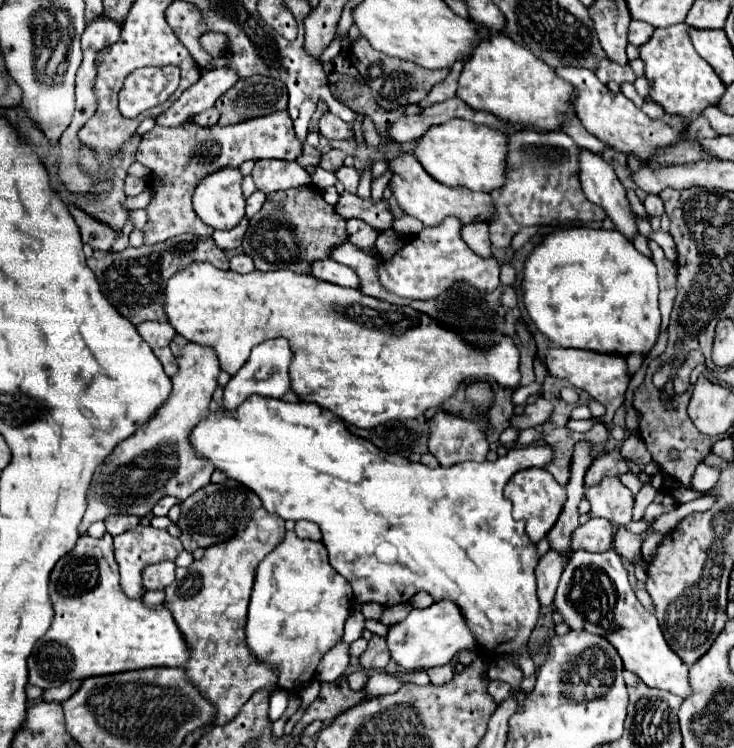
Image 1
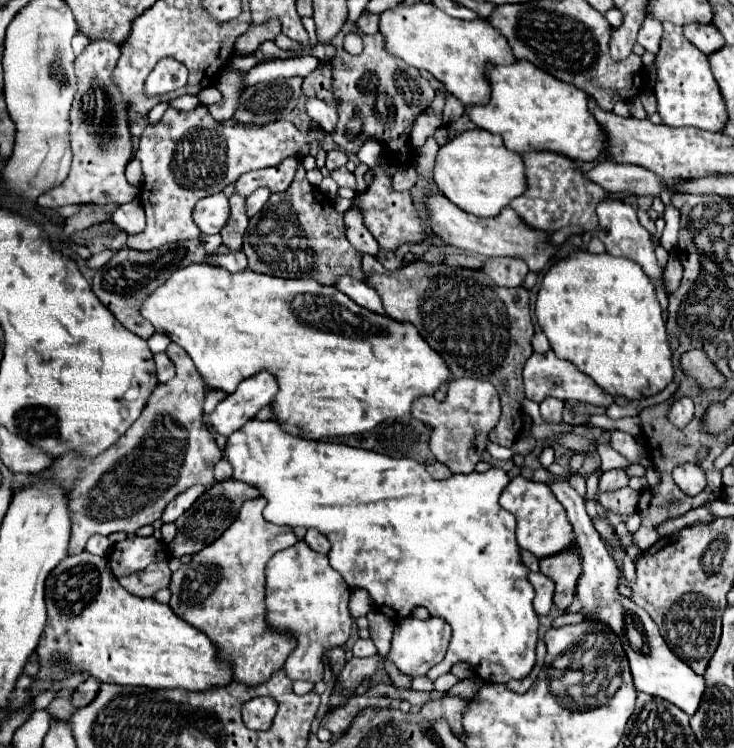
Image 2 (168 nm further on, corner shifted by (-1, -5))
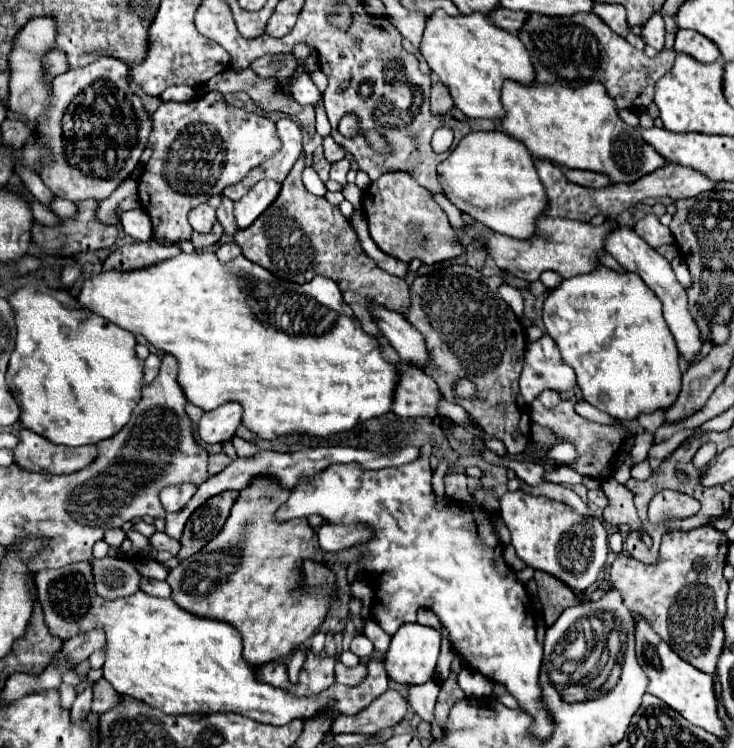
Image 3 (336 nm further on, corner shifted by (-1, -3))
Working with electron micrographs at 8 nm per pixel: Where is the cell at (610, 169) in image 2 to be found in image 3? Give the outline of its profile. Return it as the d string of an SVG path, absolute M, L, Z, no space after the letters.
M562 167L562 171L570 181L584 185L584 187L606 187L612 183L608 175L596 173L596 171L582 171L582 169L568 169L568 167Z

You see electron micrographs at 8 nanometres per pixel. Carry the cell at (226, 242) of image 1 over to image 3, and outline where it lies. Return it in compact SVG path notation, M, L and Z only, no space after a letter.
M224 197L224 201L222 201L222 205L218 207L218 221L220 221L220 225L224 227L224 233L226 233L228 237L234 237L236 231L240 229L240 227L236 225L236 219L234 219L234 203L232 203L230 199L226 199L226 197Z

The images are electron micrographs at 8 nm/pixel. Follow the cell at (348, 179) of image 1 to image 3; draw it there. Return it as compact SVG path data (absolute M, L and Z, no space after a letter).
M342 159L338 163L332 165L330 169L330 179L332 181L338 181L340 185L346 185L346 173L350 171L350 161L348 159Z

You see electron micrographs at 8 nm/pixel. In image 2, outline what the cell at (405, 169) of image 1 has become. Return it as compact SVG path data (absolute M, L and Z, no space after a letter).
M442 193L426 197L424 203L428 207L430 225L432 225L432 231L436 233L436 237L440 237L442 241L446 241L458 249L464 249L470 253L480 253L486 257L518 257L518 259L524 259L528 269L534 273L540 273L546 267L546 263L552 261L558 253L558 247L554 247L550 243L550 233L526 225L522 221L522 217L518 217L518 213L514 213L514 209L510 209L510 207L504 209L500 213L500 217L482 219L482 217L474 217L474 215L458 209Z

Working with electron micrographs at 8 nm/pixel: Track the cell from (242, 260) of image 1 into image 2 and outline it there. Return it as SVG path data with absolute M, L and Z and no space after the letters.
M228 251L222 255L214 253L214 255L206 255L204 263L210 263L214 267L222 267L230 273L238 273L238 271L246 269L246 255L244 255L244 251Z

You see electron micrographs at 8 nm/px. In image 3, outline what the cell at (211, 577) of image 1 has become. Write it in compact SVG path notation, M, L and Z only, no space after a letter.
M256 479L256 483L240 491L222 531L202 551L194 553L190 559L180 561L180 565L166 577L166 583L172 587L172 601L184 611L190 611L198 617L224 621L238 629L244 643L244 661L254 667L292 655L316 633L318 625L326 617L326 595L330 591L310 595L300 591L298 583L302 561L326 561L314 539L316 533L310 529L306 519L290 519L282 523L274 519L276 507L280 507L288 495L290 491L284 491L272 479Z

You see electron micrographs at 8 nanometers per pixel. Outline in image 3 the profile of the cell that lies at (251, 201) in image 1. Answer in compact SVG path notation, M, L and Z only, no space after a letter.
M264 179L252 187L252 191L234 203L234 215L240 229L246 229L256 221L256 217L276 199L280 191L280 183L272 179Z

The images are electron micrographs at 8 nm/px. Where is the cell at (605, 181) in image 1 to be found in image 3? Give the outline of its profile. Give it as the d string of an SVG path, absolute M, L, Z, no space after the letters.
M620 225L614 231L610 231L604 239L604 247L606 251L628 271L634 271L642 277L642 281L656 293L656 297L662 301L662 309L664 309L664 319L676 339L678 351L686 357L686 361L692 361L692 357L700 351L702 341L700 341L700 331L698 325L694 323L694 319L690 319L690 311L688 311L688 299L686 299L686 291L684 287L676 281L674 271L670 267L670 263L658 255L658 251L654 247L650 247L630 225Z

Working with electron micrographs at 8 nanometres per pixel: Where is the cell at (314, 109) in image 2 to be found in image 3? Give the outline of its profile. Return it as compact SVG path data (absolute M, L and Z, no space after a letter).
M300 75L300 77L294 81L292 97L294 97L296 101L300 101L302 107L306 107L306 105L318 107L318 105L322 103L322 93L316 89L316 85L310 81L308 75Z

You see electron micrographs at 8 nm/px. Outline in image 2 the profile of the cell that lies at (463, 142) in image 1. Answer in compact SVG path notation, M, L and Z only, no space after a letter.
M470 129L440 147L434 167L434 183L454 205L476 217L498 217L514 197L526 191L522 155L504 147L502 137L486 129Z

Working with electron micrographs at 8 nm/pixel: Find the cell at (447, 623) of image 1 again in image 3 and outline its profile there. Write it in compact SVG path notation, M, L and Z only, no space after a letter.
M404 623L392 637L392 645L384 657L384 667L388 671L388 677L402 685L426 683L434 673L436 659L440 655L440 643L442 635L434 627L426 627L420 623Z

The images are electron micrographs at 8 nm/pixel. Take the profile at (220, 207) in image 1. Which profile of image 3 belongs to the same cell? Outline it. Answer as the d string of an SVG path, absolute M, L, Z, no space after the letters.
M202 203L198 207L194 207L188 215L188 221L192 225L194 231L198 233L210 233L214 223L216 223L216 209L208 203Z

